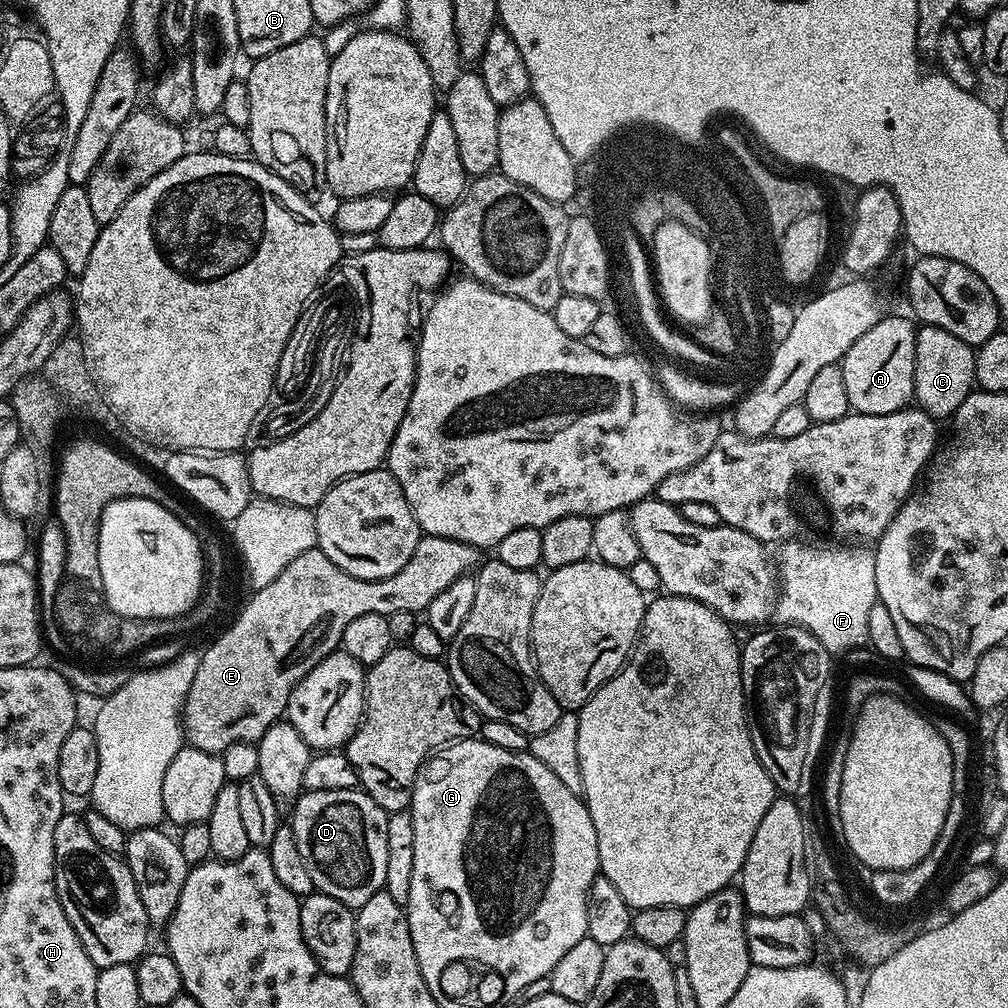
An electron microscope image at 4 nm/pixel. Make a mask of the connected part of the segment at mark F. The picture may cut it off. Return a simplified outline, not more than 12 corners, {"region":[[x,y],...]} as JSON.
{"region":[[779,545],[778,616],[829,654],[868,644],[876,557]]}

